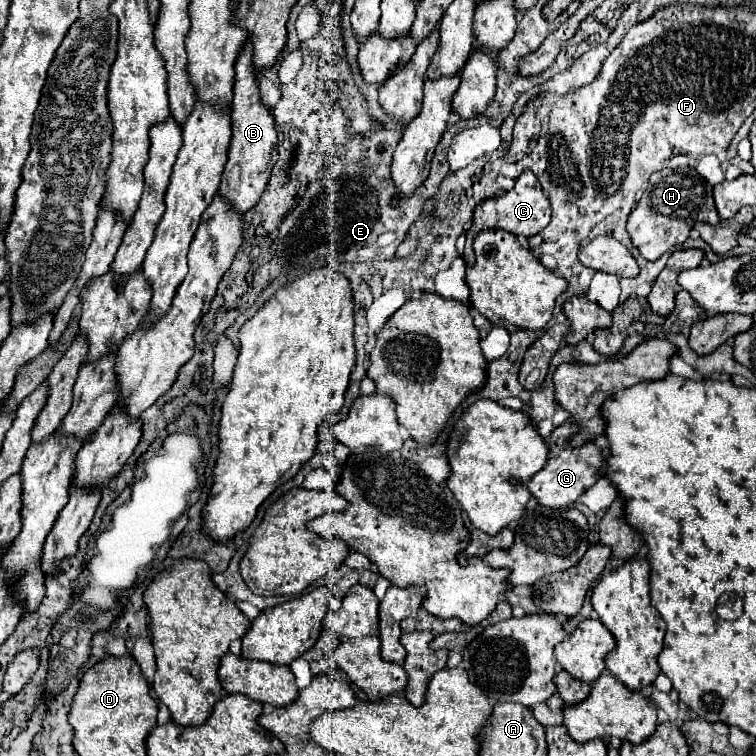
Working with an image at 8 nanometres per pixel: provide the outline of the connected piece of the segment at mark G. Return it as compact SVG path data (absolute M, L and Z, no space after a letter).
M566 422L566 424L558 426L550 434L550 440L546 440L548 450L550 450L548 452L548 462L544 464L544 468L540 472L536 472L536 476L532 476L530 480L524 482L526 488L530 490L530 494L542 506L548 506L548 508L566 508L566 506L574 504L602 476L602 468L606 466L602 450L594 442L584 444L580 448L574 448L570 444L570 438L576 432L578 432L578 426L574 422Z

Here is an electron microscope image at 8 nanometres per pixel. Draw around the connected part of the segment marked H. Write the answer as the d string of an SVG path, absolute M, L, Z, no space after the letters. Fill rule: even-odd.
M680 166L676 170L660 170L650 176L642 200L628 216L626 230L642 258L658 260L664 252L684 244L696 222L718 224L718 210L712 200L712 188L706 180L702 180L702 176L698 176L694 168Z

